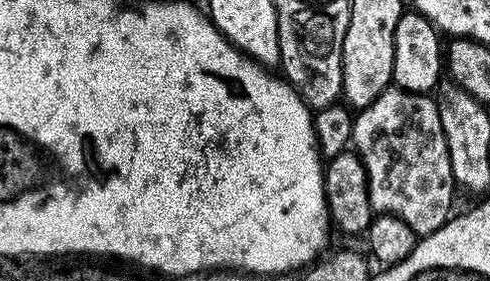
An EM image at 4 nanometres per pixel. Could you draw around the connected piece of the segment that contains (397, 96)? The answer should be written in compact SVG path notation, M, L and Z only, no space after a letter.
M390 84L382 94L375 96L375 100L371 100L367 108L356 111L351 146L361 158L365 169L374 215L399 216L399 220L403 220L418 236L435 232L449 221L454 213L453 190L455 191L451 156L447 152L447 136L443 136L439 108L429 94L416 94L402 86Z

